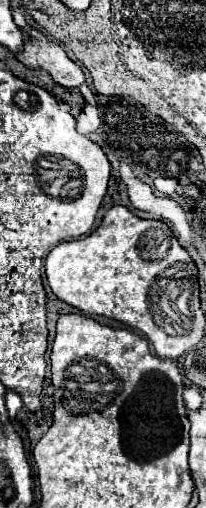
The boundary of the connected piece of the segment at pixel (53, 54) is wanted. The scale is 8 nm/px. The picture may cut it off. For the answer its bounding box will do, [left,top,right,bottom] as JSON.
[17,24,85,88]

